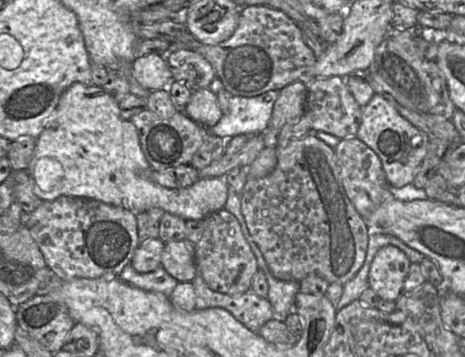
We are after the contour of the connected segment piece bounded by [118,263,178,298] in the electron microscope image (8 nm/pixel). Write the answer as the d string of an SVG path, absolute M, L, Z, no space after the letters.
M129 263L118 277L131 286L145 291L160 292L169 298L178 284L178 281L161 266L152 272L139 273Z

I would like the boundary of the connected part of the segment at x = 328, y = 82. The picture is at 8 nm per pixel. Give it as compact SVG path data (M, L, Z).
M346 77L315 78L307 86L306 116L312 131L322 131L340 139L354 137L361 123L362 107L354 99L346 83Z

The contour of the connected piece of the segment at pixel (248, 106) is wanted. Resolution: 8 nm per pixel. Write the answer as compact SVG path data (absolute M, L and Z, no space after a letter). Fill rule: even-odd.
M270 90L255 97L232 96L229 112L223 114L219 122L207 128L210 134L229 140L240 134L262 134L268 129L274 104L279 96L278 90Z

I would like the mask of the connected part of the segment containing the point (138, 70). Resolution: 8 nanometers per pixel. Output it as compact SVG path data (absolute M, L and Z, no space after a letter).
M158 54L136 58L132 63L132 72L137 82L149 91L167 89L173 82L166 57Z

